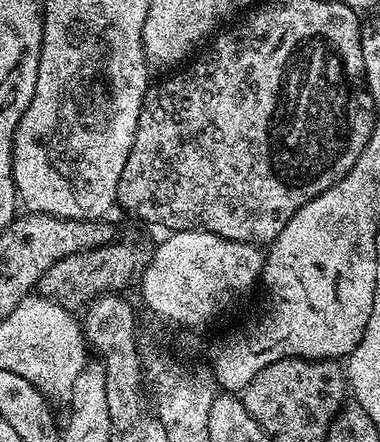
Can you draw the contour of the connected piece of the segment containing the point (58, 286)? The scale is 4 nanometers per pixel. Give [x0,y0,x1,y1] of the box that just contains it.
[38,239,146,310]

